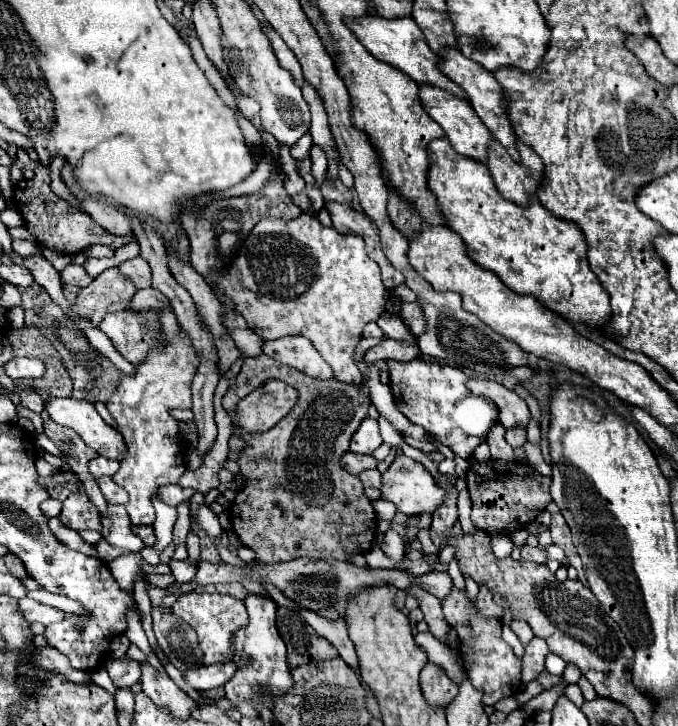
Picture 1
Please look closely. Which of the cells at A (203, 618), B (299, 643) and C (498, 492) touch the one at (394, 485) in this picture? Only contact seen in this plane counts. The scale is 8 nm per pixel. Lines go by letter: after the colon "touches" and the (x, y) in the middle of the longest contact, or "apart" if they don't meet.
A: apart
B: apart
C: apart

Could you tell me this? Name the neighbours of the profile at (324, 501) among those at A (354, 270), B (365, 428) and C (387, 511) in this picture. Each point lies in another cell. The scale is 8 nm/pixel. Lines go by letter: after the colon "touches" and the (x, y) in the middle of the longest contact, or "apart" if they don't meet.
A: touches (346, 383)
B: touches (355, 432)
C: touches (374, 511)

